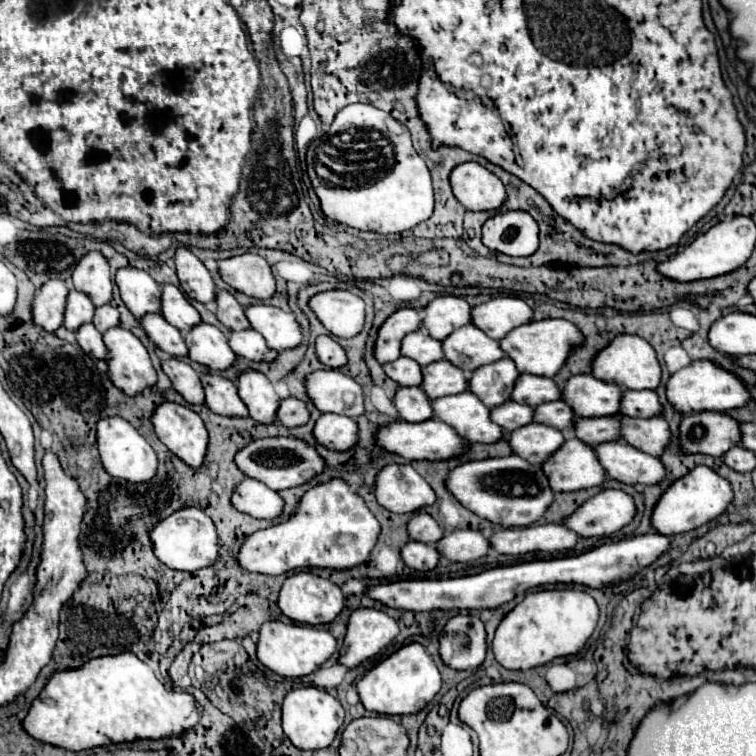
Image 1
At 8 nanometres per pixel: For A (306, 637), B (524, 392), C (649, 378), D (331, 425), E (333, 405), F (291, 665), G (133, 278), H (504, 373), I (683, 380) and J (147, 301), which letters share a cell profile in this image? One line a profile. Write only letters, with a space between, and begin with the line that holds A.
A F
B
C
D
E
G J
H
I

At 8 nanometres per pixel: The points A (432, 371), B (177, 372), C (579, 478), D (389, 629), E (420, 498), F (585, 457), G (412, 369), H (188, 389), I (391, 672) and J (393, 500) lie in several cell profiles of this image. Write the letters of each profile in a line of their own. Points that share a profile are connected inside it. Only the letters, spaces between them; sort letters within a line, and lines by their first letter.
A
B H
C F
D
E J
G
I

